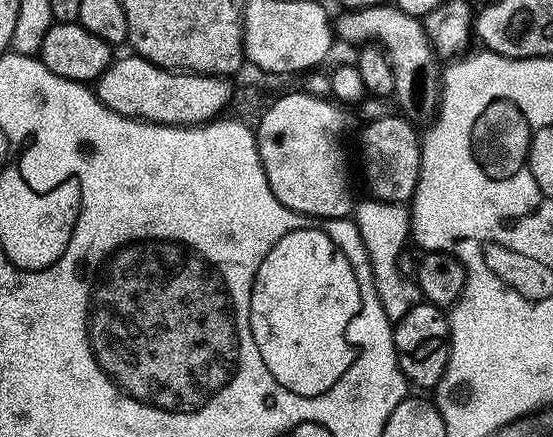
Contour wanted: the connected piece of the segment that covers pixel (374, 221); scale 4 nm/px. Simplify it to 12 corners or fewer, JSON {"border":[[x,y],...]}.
{"border":[[358,201],[353,221],[390,323],[421,295],[399,258],[404,203]]}

